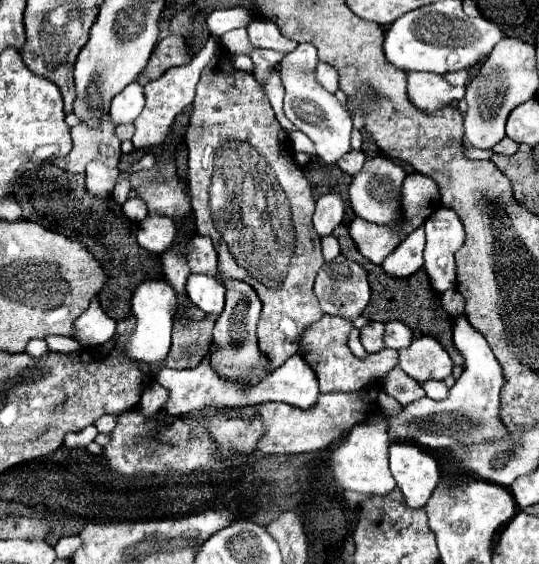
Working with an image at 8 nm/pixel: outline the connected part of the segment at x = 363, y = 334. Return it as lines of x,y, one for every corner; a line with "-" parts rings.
368,323
364,329
360,329
360,341
368,353
376,353
384,349
384,323

